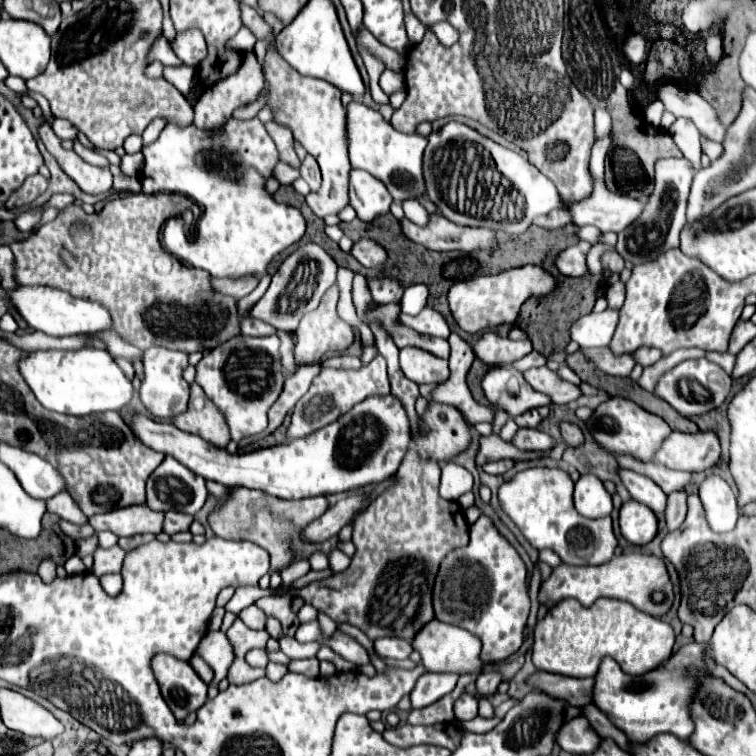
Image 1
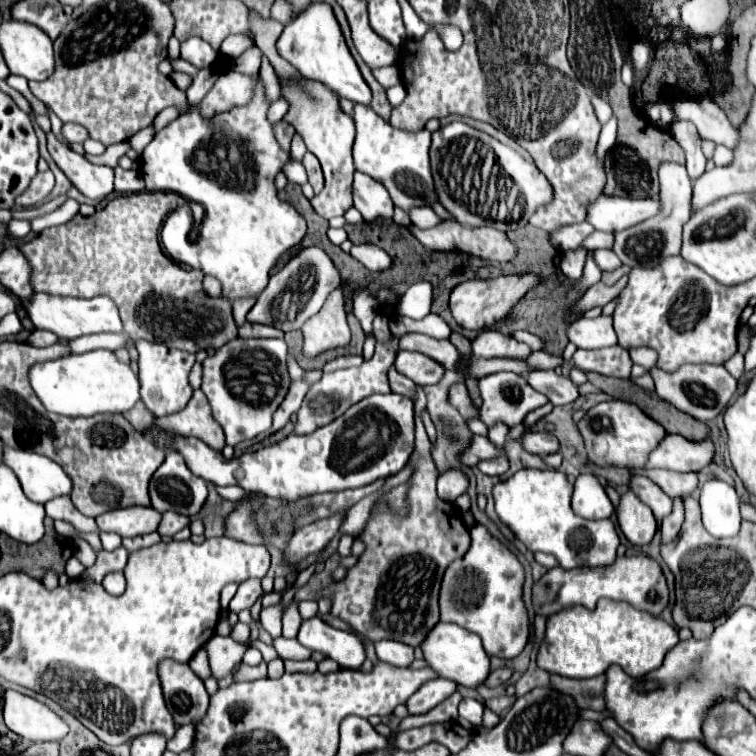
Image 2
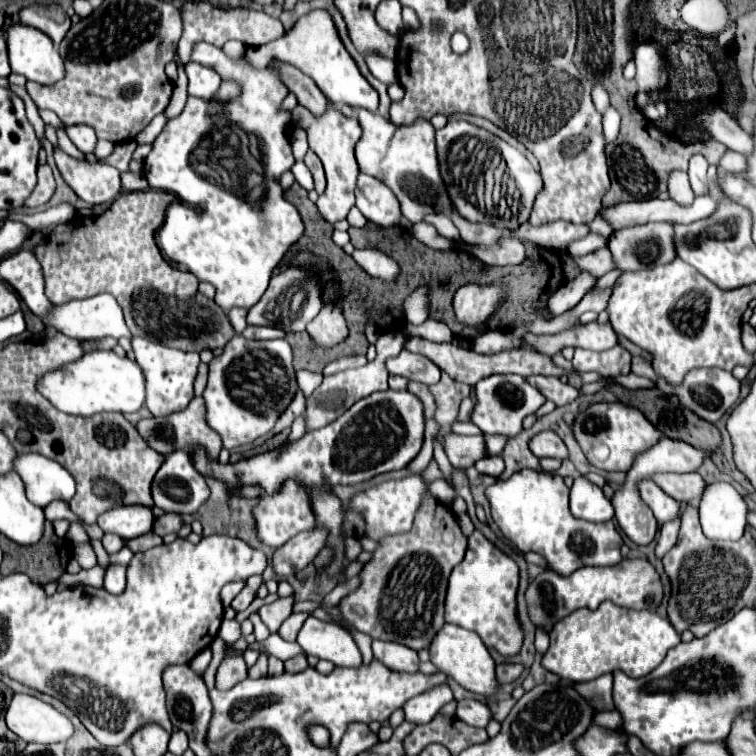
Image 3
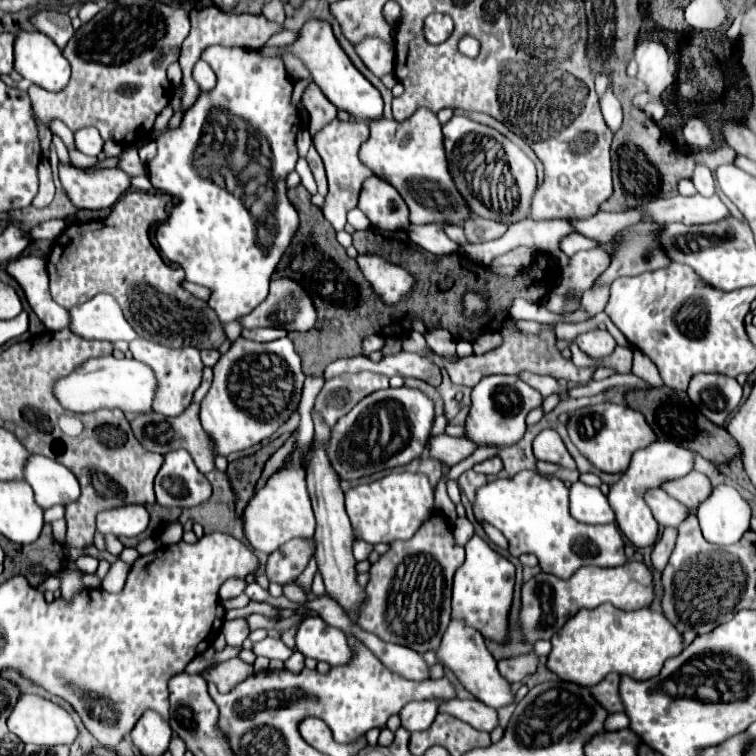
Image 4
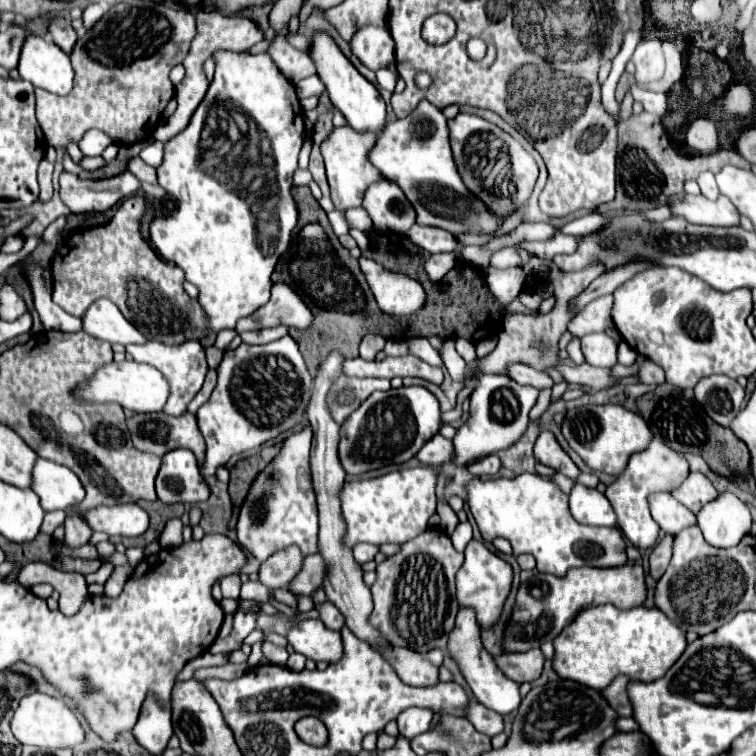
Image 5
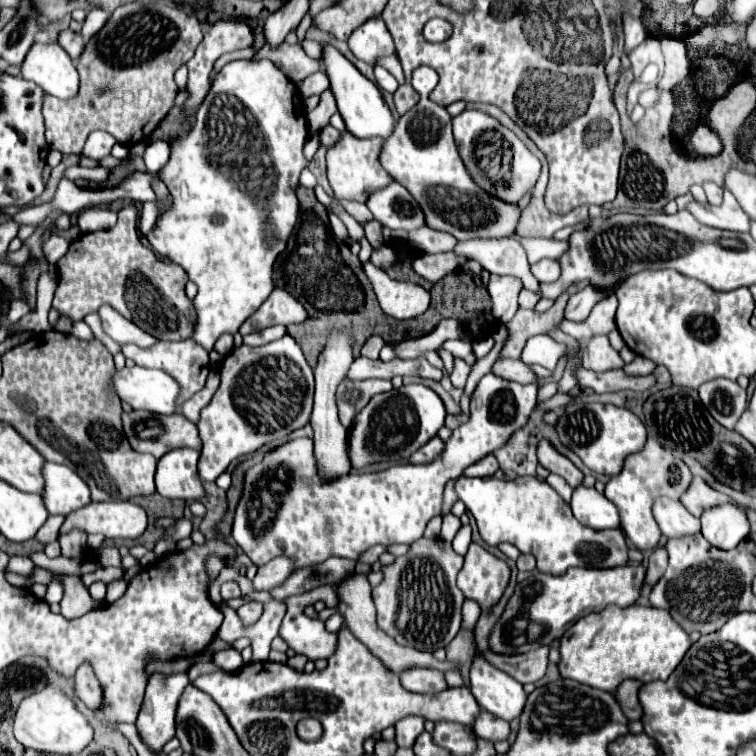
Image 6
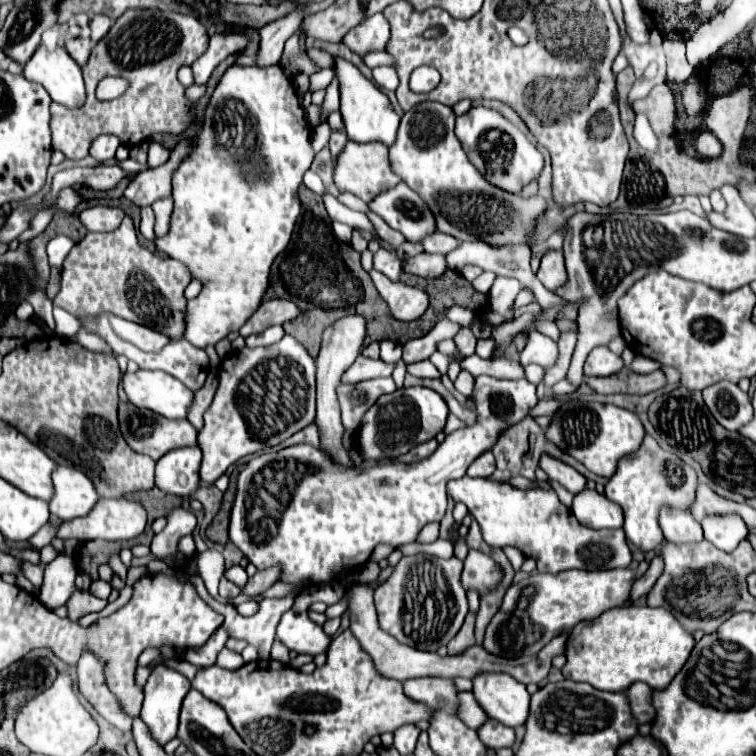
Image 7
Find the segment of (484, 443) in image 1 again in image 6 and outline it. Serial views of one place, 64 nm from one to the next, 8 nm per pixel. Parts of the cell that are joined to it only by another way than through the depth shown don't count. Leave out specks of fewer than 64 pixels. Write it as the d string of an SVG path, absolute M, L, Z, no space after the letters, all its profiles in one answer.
M434 436L428 444L424 444L416 452L416 464L428 464L428 462L432 462L442 450L444 450L444 440L440 440L440 436Z

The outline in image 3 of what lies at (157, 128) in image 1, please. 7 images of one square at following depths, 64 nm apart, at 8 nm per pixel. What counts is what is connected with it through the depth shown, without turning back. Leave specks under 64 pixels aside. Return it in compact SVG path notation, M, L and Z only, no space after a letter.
M177 52L175 53L174 61L178 67L178 79L174 84L174 86L176 87L173 90L170 103L164 111L168 119L176 118L181 114L188 97L188 78L186 76L186 73L184 72L183 65L180 62Z

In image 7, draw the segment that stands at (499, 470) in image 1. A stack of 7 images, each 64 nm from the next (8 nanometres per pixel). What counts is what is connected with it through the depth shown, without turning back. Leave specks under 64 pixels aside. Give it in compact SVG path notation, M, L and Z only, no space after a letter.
M484 452L480 458L476 458L470 468L466 470L466 474L470 478L490 478L496 470L496 462L494 462L494 456L492 452Z

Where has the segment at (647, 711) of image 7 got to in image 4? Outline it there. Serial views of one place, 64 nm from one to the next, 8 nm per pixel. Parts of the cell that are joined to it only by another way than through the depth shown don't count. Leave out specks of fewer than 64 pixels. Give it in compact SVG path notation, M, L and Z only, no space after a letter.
M612 674L612 676L606 676L600 684L590 686L592 696L596 696L596 702L602 708L606 708L608 712L624 712L624 706L622 706L620 694L618 694L618 680L620 680L620 676Z

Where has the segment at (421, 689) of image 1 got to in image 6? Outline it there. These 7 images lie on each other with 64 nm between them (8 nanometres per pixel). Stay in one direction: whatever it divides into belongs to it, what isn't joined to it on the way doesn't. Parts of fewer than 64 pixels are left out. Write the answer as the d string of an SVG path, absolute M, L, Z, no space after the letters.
M404 716L404 720L398 720L396 724L396 742L398 746L410 748L414 740L424 732L424 718L422 716Z

